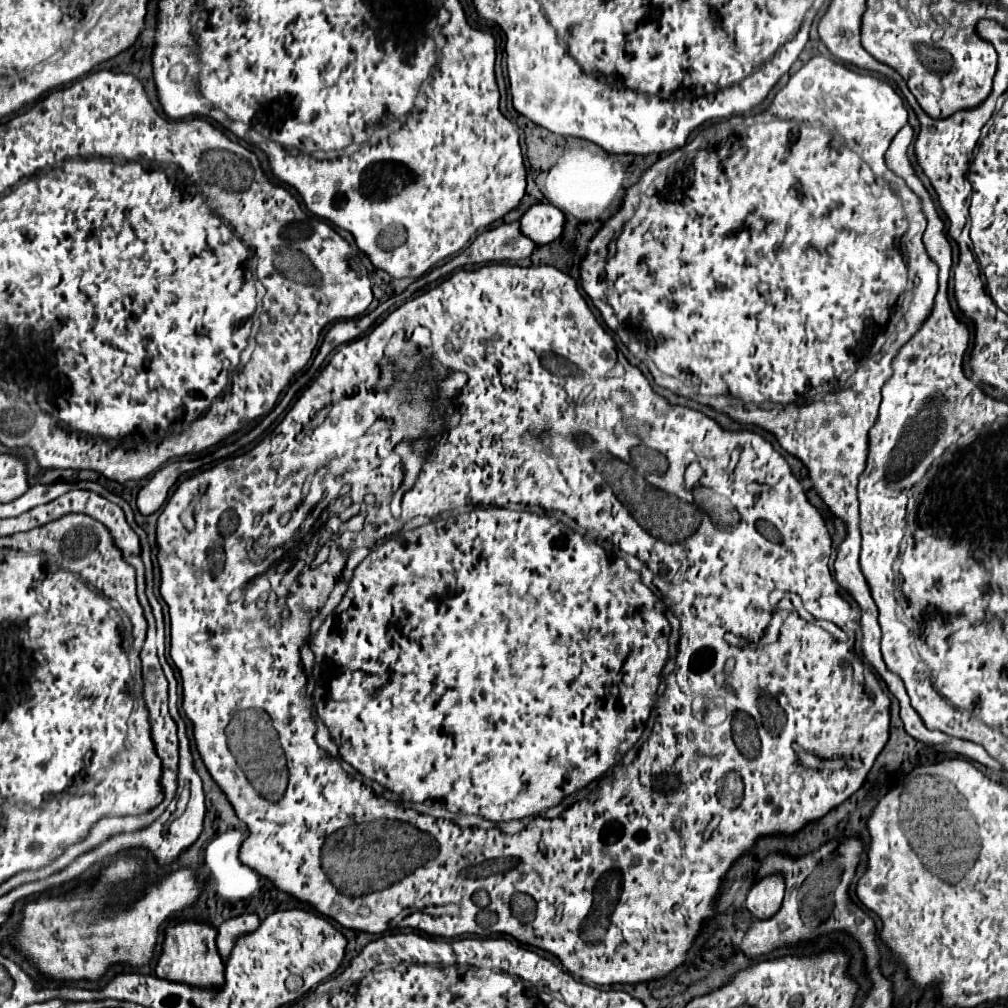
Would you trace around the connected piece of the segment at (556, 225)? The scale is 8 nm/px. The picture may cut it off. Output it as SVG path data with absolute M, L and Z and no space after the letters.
M535 204L531 206L519 220L521 232L527 238L533 238L535 244L549 244L557 240L563 232L565 216L551 204Z

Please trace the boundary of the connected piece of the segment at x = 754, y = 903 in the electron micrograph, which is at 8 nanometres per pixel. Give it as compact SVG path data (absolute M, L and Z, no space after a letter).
M779 874L767 876L751 888L751 892L747 894L745 906L753 918L767 920L777 914L783 900L783 892L785 892L783 878Z

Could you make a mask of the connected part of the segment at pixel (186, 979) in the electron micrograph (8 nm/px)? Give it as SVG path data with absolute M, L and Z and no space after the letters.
M171 922L167 932L165 932L163 954L159 956L155 976L157 978L169 978L171 982L191 984L191 986L201 988L201 990L223 988L225 968L223 968L223 962L219 958L217 946L215 946L215 936L217 936L215 928L207 926L207 924L197 924L197 922L177 924L177 922Z

